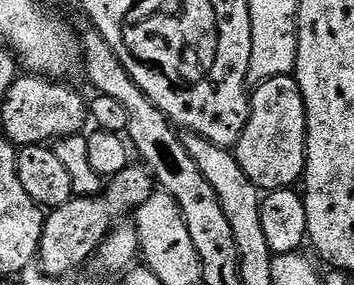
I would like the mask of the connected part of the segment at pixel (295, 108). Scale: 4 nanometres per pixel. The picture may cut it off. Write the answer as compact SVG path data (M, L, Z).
M288 74L284 76L276 76L272 80L268 80L263 86L253 87L250 94L250 119L244 128L244 132L240 136L237 146L233 147L232 153L234 158L240 164L240 168L244 168L244 176L248 176L248 180L252 180L252 184L256 184L259 191L269 192L271 190L284 190L295 185L294 181L301 179L306 173L306 105L304 104L304 96L300 92L300 84Z

